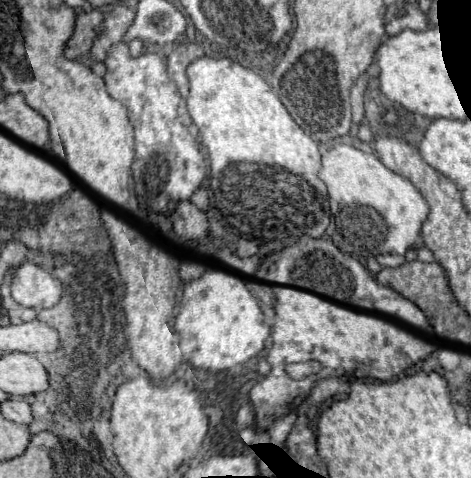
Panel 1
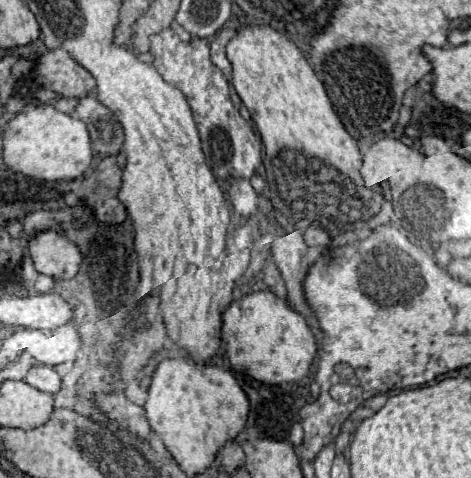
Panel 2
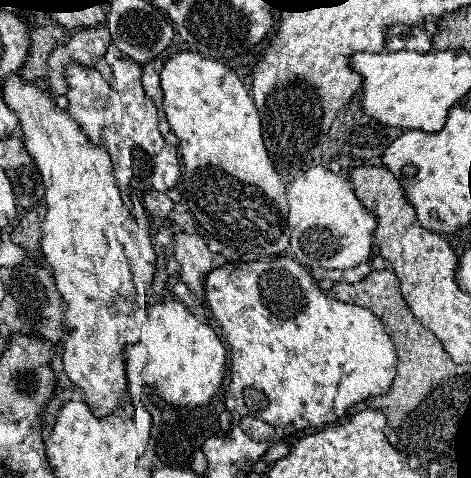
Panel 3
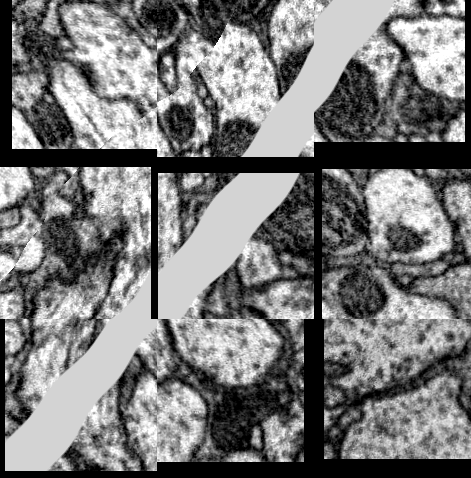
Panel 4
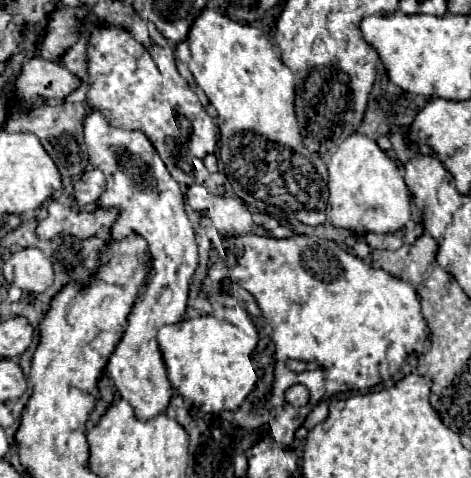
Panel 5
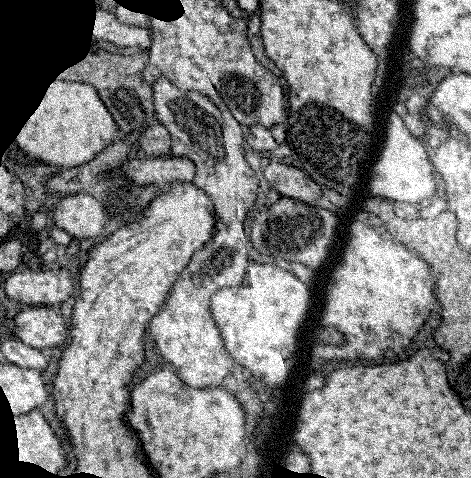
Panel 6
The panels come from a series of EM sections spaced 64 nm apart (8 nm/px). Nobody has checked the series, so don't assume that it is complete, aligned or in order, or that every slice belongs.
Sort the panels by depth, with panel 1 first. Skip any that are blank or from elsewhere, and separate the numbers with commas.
1, 2, 3, 4, 5, 6

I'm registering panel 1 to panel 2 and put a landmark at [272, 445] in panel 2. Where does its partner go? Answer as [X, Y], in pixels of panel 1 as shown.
[230, 464]

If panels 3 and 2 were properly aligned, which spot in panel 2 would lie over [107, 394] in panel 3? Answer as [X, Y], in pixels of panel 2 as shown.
[201, 354]

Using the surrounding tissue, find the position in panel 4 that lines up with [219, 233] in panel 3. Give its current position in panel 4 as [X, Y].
[288, 243]

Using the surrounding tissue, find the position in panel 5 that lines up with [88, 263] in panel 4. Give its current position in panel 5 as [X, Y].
[104, 289]

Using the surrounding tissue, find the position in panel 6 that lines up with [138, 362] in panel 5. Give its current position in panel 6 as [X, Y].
[190, 323]

